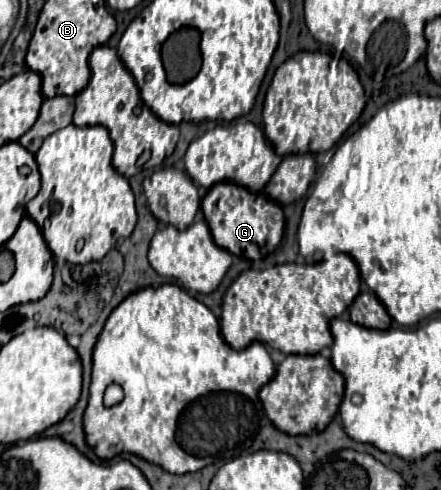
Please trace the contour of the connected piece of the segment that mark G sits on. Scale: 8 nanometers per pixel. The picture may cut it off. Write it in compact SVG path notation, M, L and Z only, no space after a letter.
M216 183L202 199L202 211L216 245L230 251L232 255L256 261L266 255L272 255L282 241L284 233L282 207L268 199L266 195L252 193L242 185Z

